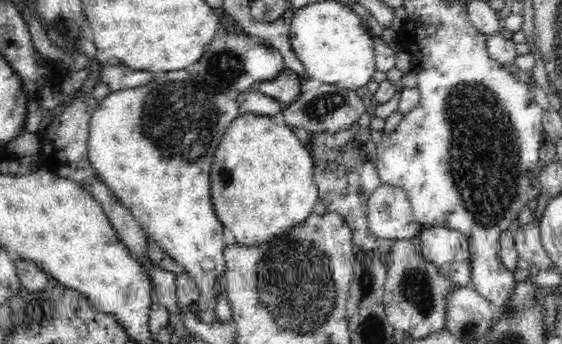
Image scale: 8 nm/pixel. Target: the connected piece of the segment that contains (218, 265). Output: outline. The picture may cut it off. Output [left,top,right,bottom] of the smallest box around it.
[87,69,240,323]

